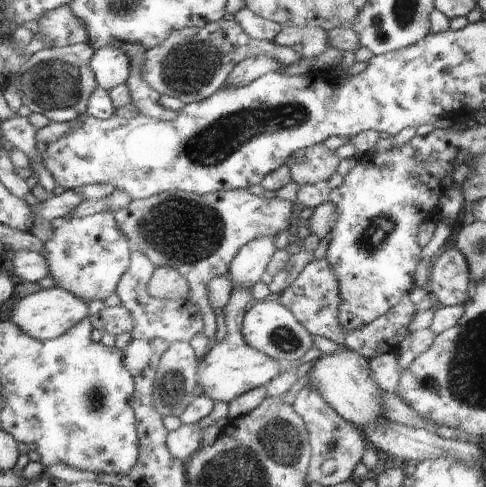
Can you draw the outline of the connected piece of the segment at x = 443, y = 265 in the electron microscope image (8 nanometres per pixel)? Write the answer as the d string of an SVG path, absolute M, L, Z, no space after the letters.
M450 249L433 259L431 276L427 289L437 305L459 305L469 296L469 268L466 257L460 249Z

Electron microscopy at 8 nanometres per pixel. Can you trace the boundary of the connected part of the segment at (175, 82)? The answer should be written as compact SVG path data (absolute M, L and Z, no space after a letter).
M222 17L200 28L172 31L166 40L146 50L141 75L156 92L178 97L188 104L207 99L217 90L224 88L232 69L256 48L257 41L248 36L235 20Z

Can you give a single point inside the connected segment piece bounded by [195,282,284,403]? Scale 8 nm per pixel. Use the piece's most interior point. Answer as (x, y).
(232, 367)

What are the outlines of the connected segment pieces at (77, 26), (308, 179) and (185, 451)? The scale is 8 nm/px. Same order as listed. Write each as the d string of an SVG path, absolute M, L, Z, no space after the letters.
M68 5L52 9L36 21L39 29L34 37L42 40L46 46L67 47L89 40L86 29L71 13Z
M322 142L292 152L284 165L289 168L291 180L296 184L323 187L328 178L337 172L340 161L335 151L328 149Z
M200 424L181 425L168 433L168 450L174 458L187 462L188 458L202 447L200 445L202 436L204 436L204 427Z

